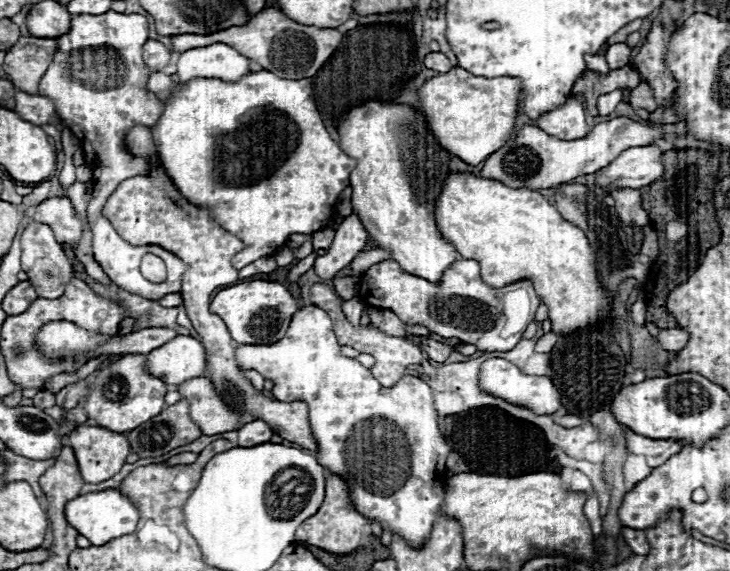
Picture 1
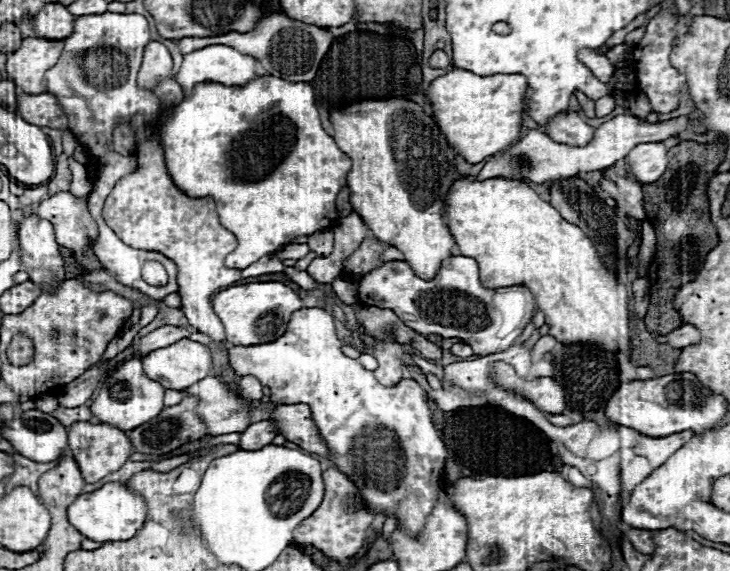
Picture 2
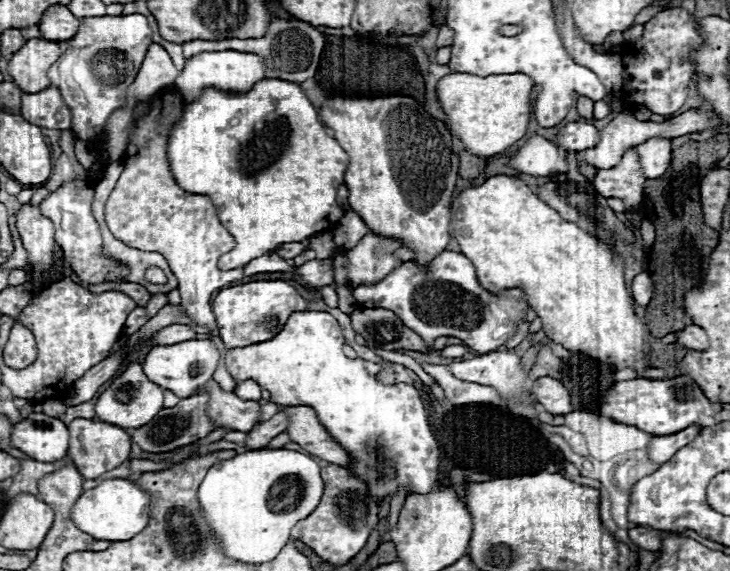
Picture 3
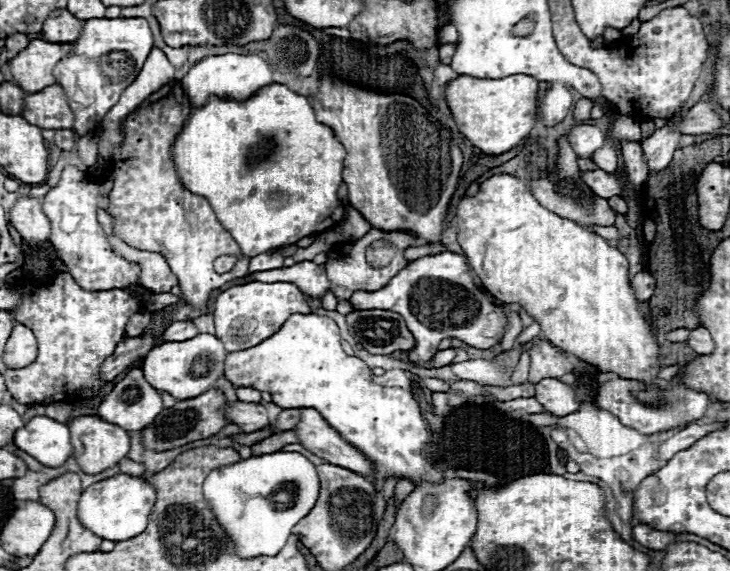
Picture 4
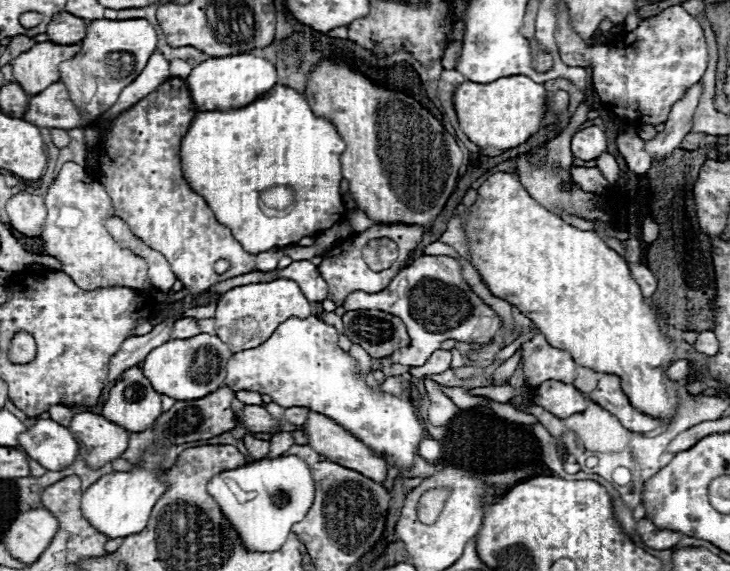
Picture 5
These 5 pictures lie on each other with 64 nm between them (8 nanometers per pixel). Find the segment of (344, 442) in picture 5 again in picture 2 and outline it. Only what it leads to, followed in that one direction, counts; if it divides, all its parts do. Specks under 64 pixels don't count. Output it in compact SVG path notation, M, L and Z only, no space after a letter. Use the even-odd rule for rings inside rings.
M276 404L272 412L272 420L278 420L280 434L286 436L286 440L302 446L304 450L318 454L322 458L330 458L330 450L320 436L312 412L306 404Z

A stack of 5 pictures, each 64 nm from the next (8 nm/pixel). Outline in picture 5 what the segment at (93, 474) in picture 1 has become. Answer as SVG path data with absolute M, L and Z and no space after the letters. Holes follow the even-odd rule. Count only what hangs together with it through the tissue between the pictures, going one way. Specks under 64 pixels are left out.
M80 412L70 422L70 432L86 450L86 466L100 468L120 458L128 448L128 430L106 420L100 414Z

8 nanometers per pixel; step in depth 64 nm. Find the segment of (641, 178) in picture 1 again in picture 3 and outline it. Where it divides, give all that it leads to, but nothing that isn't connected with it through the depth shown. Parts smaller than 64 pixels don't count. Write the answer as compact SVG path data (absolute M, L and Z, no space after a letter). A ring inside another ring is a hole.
M650 138L642 144L636 146L638 154L640 154L640 164L642 164L642 172L646 178L658 178L662 176L668 166L670 166L670 158L672 158L672 138Z

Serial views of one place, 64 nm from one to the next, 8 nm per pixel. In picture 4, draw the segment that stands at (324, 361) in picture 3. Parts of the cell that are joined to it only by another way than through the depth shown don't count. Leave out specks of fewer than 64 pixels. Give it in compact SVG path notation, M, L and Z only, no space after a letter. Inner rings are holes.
M294 314L290 316L282 328L264 340L262 344L256 344L254 348L230 352L226 356L226 380L232 382L234 388L250 386L260 392L270 392L272 402L282 408L314 408L322 414L322 418L342 432L350 444L356 448L362 448L370 460L378 464L378 472L374 476L368 476L368 480L384 482L388 476L408 478L416 484L422 484L422 472L426 466L432 466L432 460L422 454L422 448L430 442L430 430L420 414L420 406L414 400L410 388L384 388L370 380L370 368L366 362L362 362L356 356L348 356L340 346L340 332L334 320L318 314Z

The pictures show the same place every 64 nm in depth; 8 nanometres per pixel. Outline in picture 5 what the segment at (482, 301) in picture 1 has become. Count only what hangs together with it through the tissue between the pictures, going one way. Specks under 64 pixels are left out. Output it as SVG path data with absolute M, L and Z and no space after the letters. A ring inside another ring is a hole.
M420 256L408 268L400 270L392 282L376 292L352 292L346 302L346 310L376 308L398 316L410 336L410 346L400 348L386 358L404 366L422 366L432 352L440 348L440 342L452 338L458 342L488 344L500 330L500 318L490 306L486 306L460 276L460 266L450 256Z

